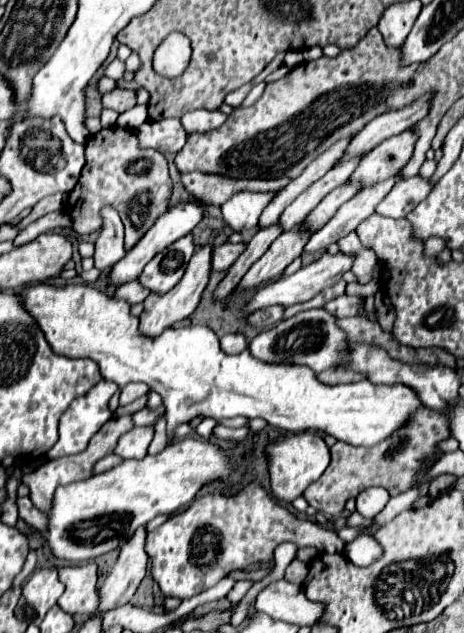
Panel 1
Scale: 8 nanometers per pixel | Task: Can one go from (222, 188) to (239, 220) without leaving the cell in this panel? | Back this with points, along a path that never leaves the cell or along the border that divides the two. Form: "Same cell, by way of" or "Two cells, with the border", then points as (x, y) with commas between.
Two cells, with the border (221, 208), (233, 195), (241, 191), (276, 193)

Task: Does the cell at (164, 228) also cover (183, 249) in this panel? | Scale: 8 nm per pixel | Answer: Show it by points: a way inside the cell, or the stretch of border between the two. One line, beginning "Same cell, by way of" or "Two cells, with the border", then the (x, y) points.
Two cells, with the border (139, 280), (145, 265), (157, 253), (161, 253), (163, 249), (166, 249), (171, 243), (178, 241), (181, 237), (191, 234)

